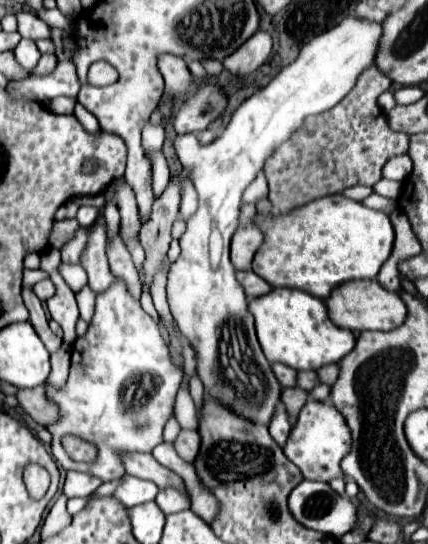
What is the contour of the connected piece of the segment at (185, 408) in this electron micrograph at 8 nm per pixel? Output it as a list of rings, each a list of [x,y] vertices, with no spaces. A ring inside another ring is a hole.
[[[185,376],[183,384],[181,384],[181,390],[177,394],[175,418],[179,420],[181,428],[189,428],[189,430],[197,428],[197,408],[193,404],[193,398],[189,396],[189,390],[187,390],[187,376]]]

